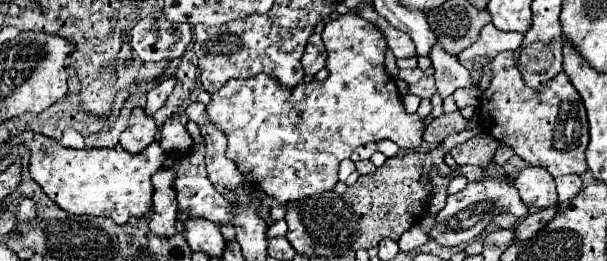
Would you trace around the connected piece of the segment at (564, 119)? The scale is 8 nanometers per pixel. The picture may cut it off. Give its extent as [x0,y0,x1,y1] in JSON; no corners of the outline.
[479,52,589,178]

